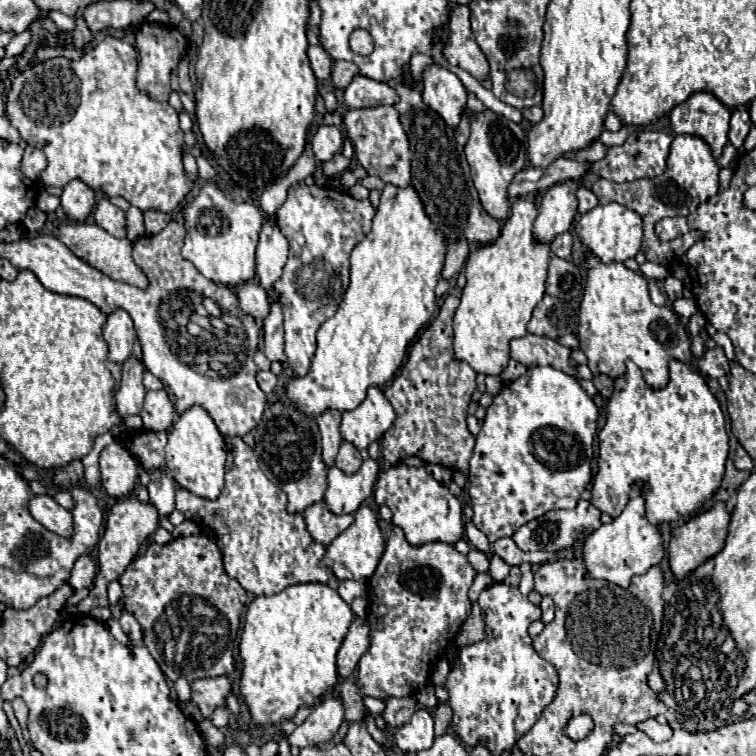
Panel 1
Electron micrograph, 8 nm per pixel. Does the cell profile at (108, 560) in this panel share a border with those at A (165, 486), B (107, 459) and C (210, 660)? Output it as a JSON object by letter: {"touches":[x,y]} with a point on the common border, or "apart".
{"A":{"touches":[155,507]},"B":{"touches":[123,496]},"C":{"touches":[128,565]}}

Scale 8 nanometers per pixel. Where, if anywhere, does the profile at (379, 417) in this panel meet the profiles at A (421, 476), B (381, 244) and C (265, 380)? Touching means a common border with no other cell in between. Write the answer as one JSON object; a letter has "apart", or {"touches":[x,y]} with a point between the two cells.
{"A":"apart","B":{"touches":[362,401]},"C":"apart"}

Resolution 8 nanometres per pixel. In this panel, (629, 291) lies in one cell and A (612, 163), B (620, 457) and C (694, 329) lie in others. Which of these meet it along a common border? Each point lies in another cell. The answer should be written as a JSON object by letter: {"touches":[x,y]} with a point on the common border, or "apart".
{"A":"apart","B":{"touches":[668,372]},"C":{"touches":[686,330]}}

